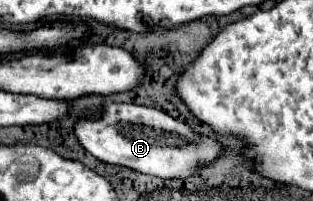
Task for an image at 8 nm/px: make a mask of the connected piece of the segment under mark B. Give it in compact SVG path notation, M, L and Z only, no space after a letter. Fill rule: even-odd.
M104 103L100 117L76 119L72 133L96 159L162 179L188 177L194 169L214 161L220 151L220 145L214 139L194 133L188 125L172 119L164 111L134 103Z

